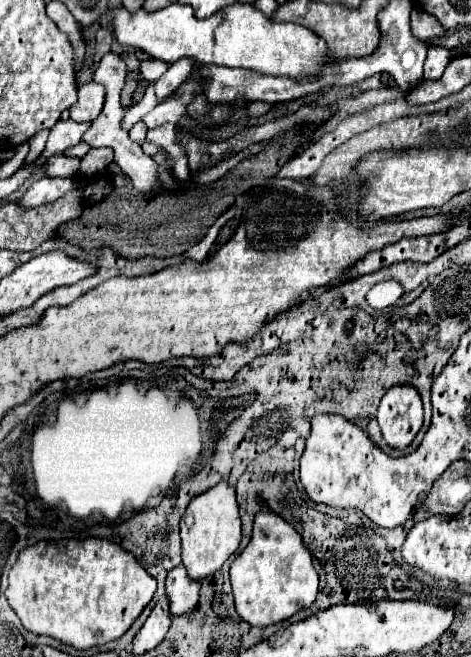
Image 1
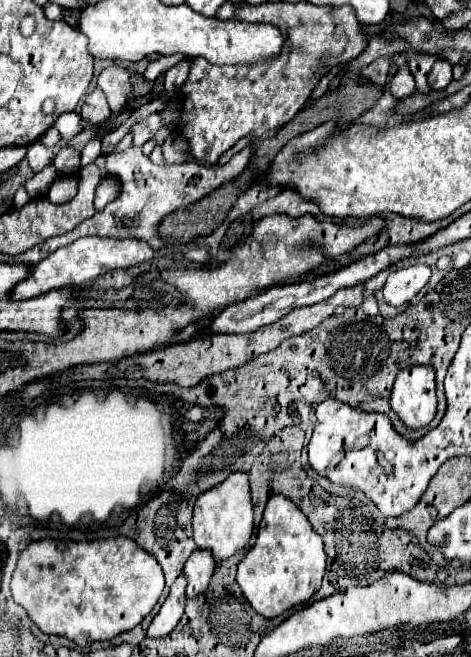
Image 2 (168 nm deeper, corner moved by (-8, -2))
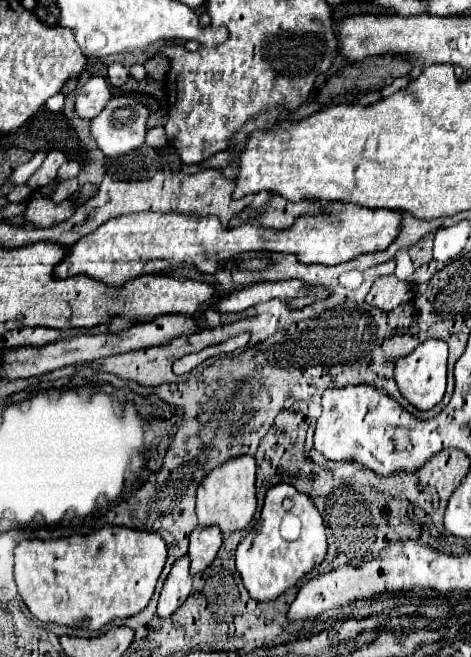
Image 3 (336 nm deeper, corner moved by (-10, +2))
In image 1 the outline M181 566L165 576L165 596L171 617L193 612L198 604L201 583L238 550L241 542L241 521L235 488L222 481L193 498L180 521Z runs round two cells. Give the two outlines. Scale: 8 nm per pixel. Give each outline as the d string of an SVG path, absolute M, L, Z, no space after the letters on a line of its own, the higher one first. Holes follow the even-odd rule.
M222 481L213 488L193 498L184 511L180 521L181 565L184 565L187 576L196 582L204 582L210 574L222 568L223 564L238 550L241 542L241 521L235 488L227 481Z
M184 565L177 566L165 576L165 596L169 600L171 617L193 612L198 604L202 582L191 580Z

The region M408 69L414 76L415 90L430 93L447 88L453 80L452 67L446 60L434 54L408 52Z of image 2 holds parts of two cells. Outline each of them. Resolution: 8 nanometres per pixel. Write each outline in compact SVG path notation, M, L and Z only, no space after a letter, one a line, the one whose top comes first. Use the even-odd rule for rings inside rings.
M408 52L408 69L411 71L412 76L414 76L415 90L421 93L430 93L432 89L428 84L428 74L434 66L434 61L440 59L439 56L434 56L434 54L422 54L420 52Z
M436 59L433 64L434 66L432 66L430 74L428 74L428 84L430 85L430 88L432 91L447 88L453 80L453 66L444 59Z

